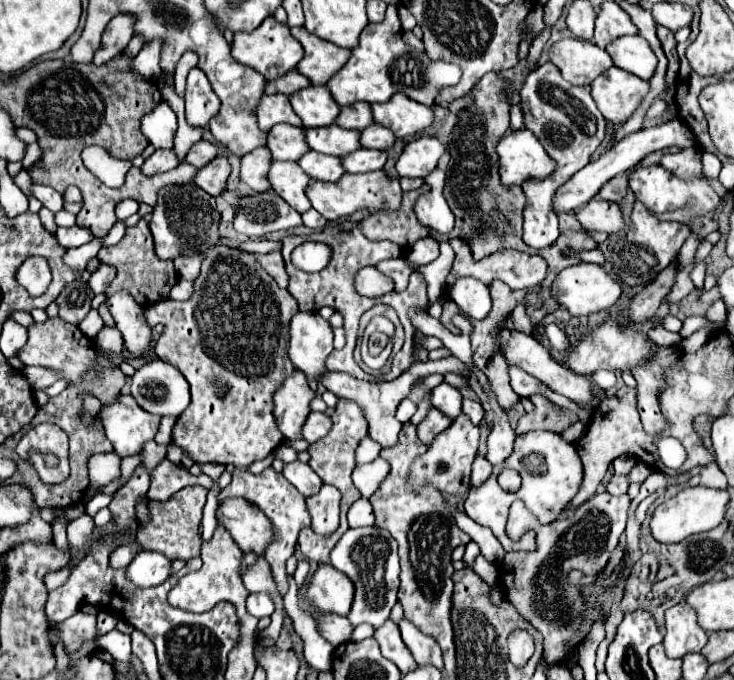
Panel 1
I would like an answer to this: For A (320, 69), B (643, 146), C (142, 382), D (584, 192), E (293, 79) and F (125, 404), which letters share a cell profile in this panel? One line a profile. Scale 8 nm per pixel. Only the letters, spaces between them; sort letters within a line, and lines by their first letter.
A
B D
C
E
F

